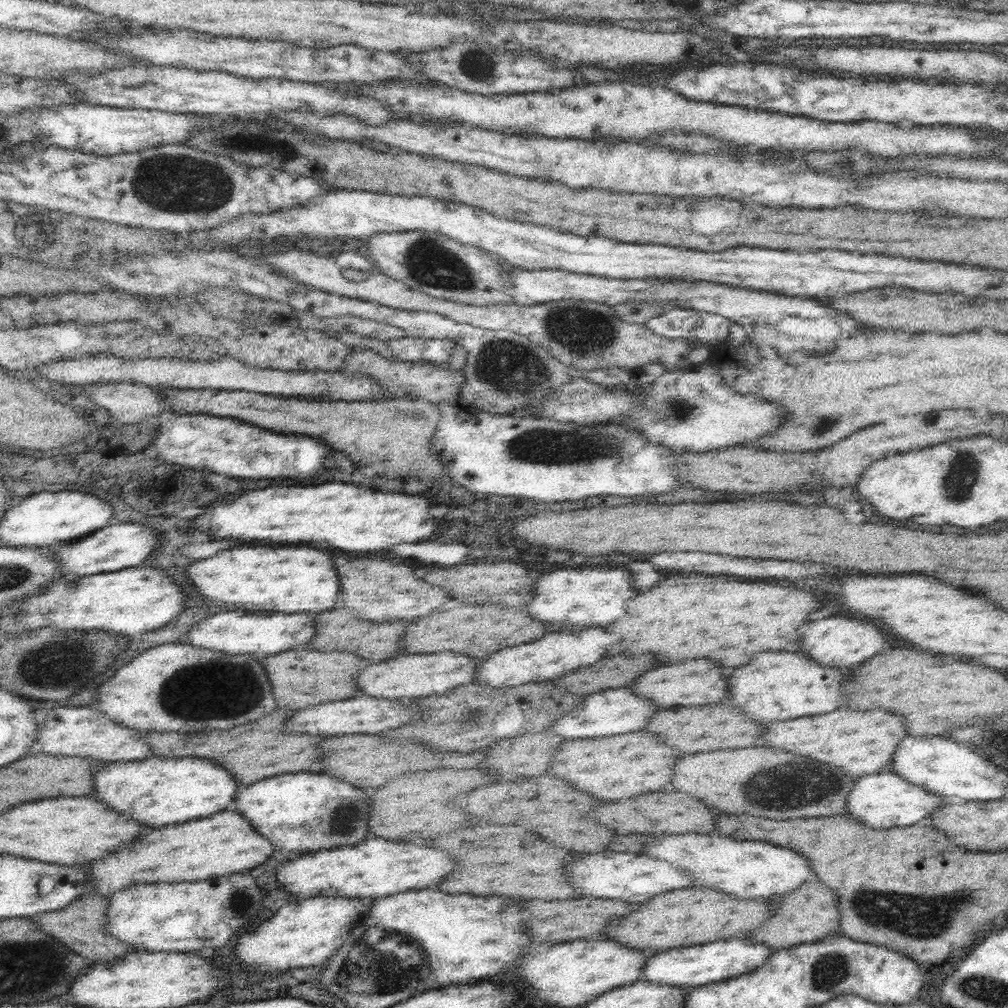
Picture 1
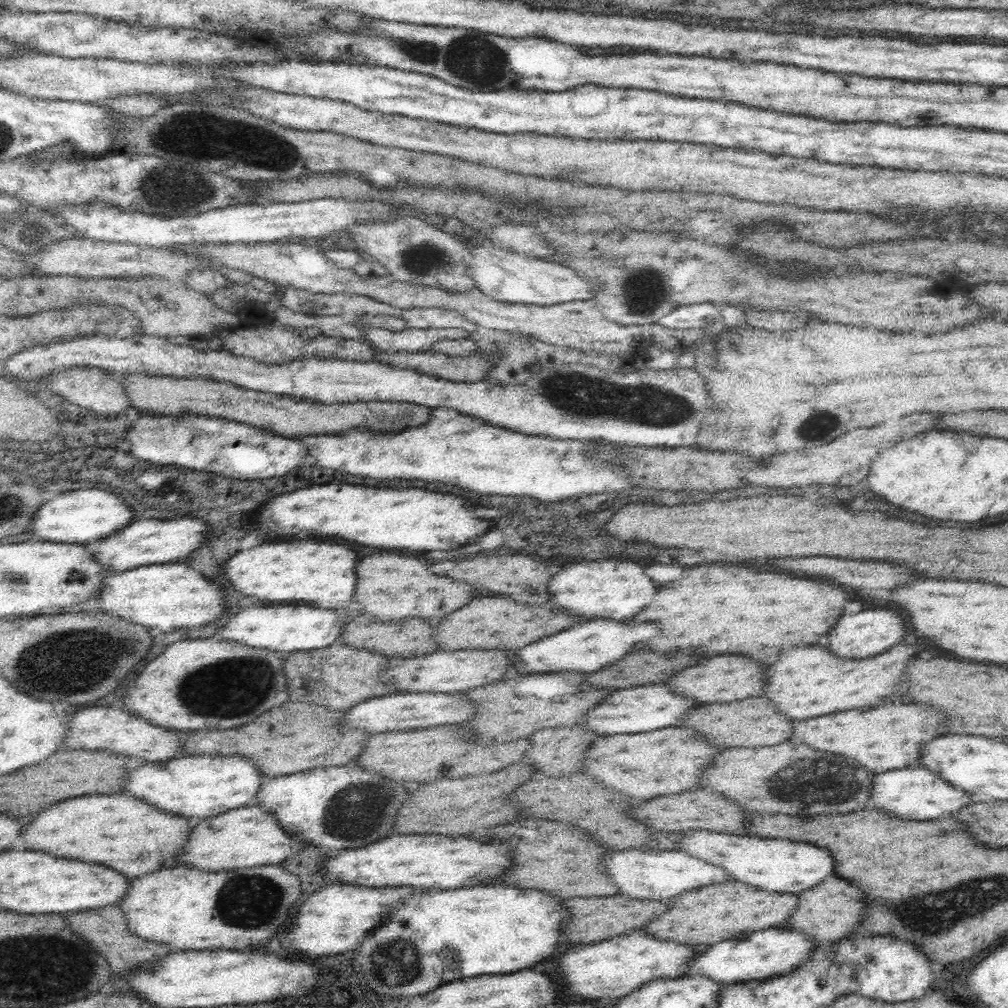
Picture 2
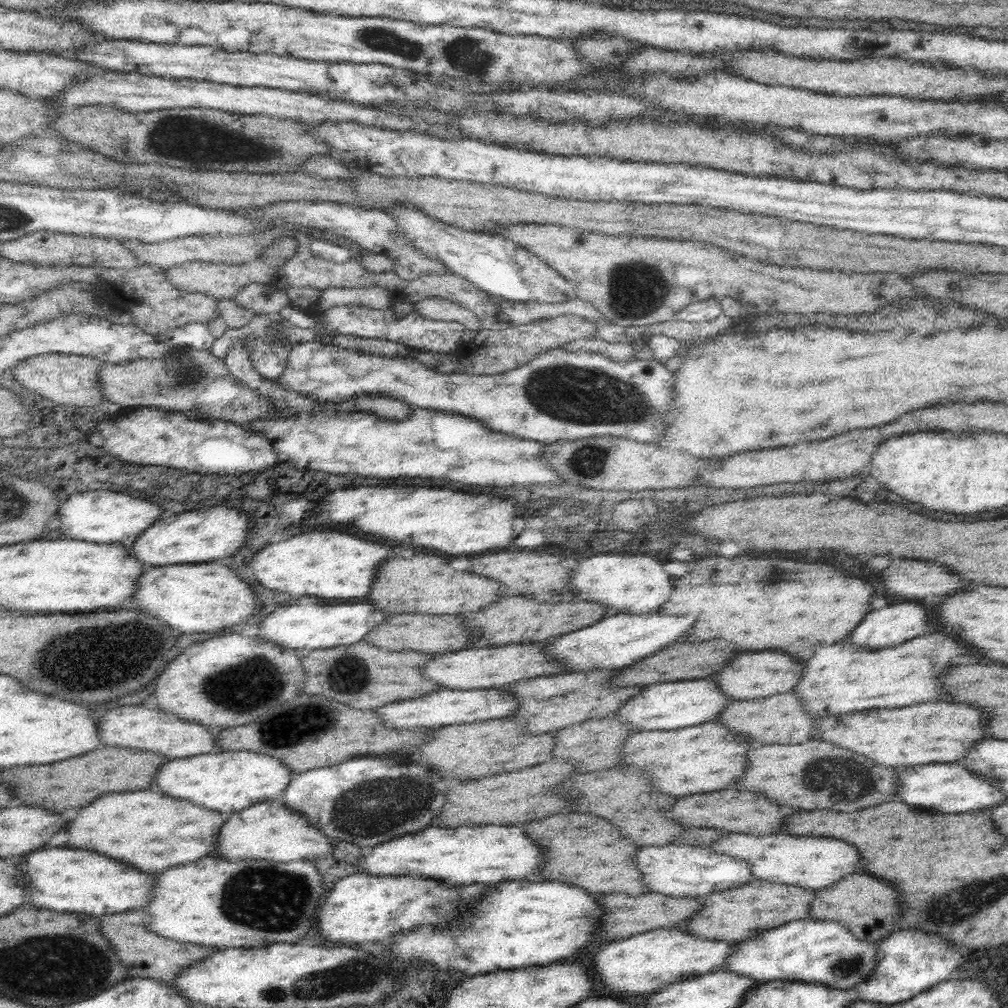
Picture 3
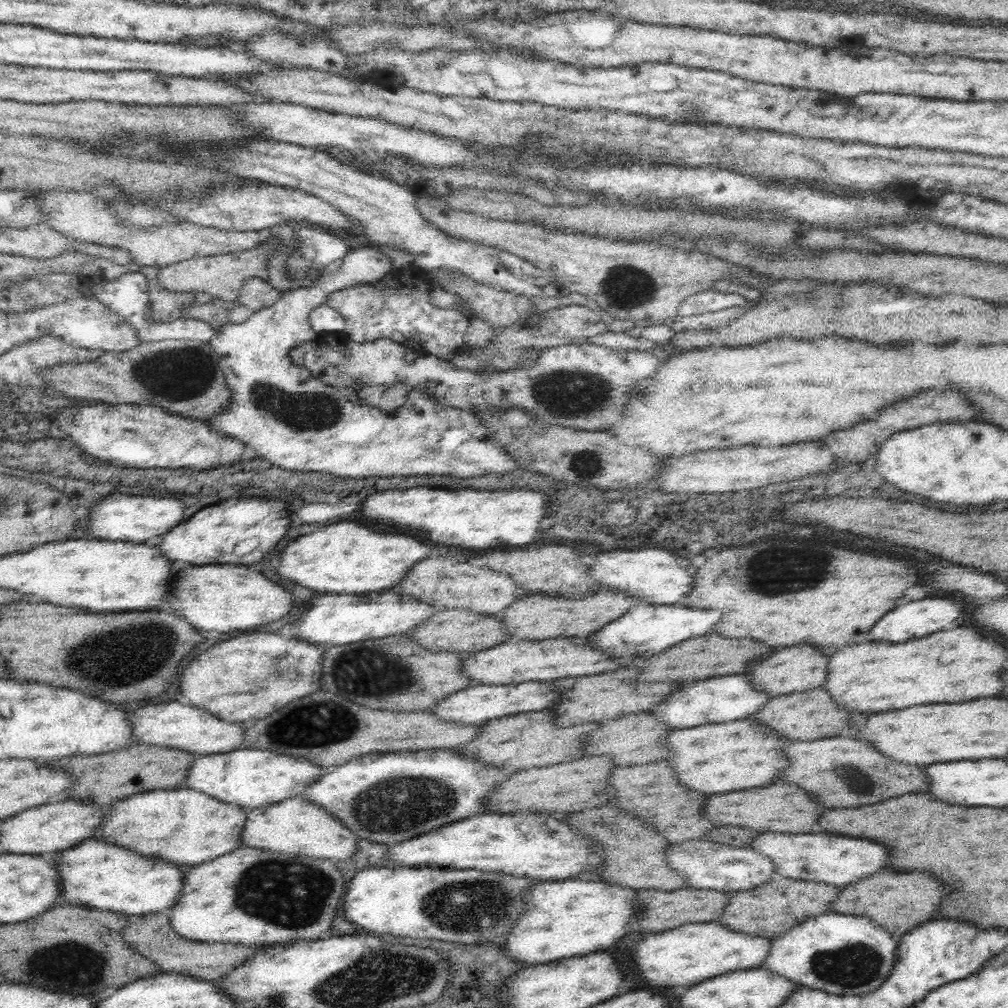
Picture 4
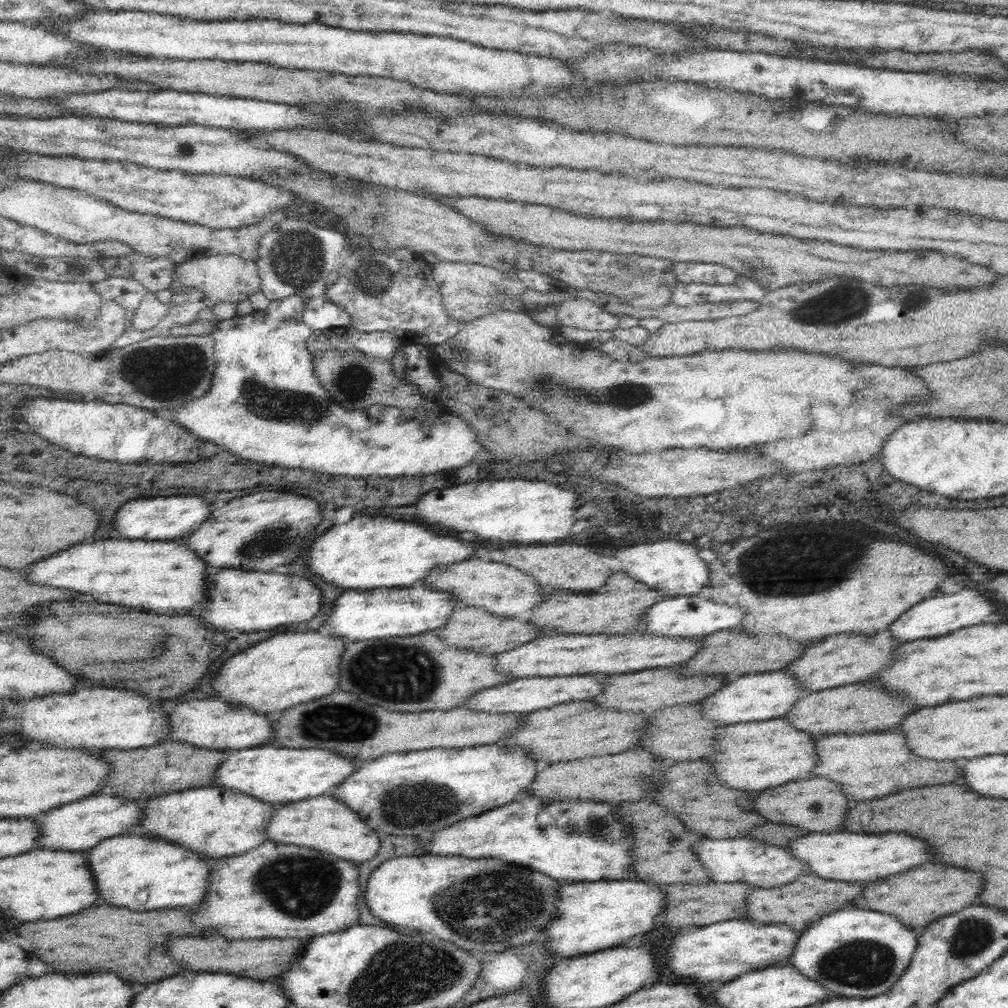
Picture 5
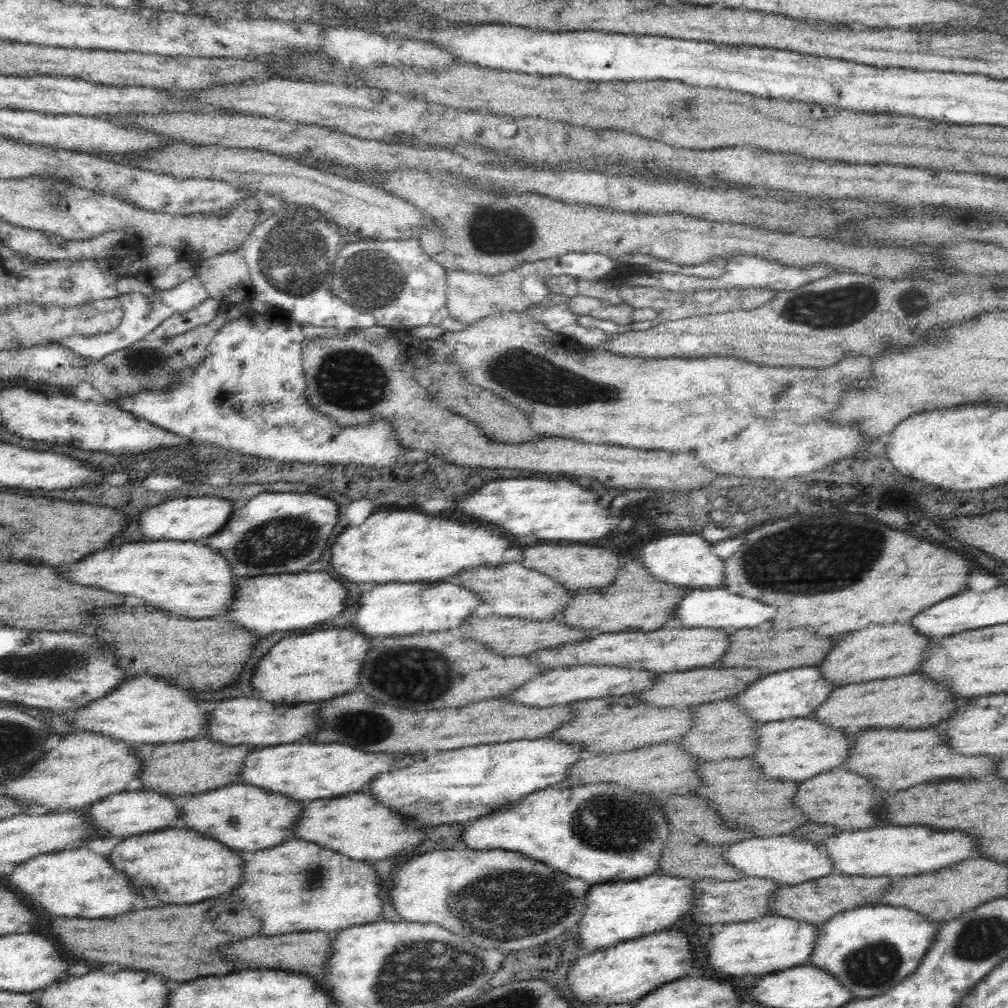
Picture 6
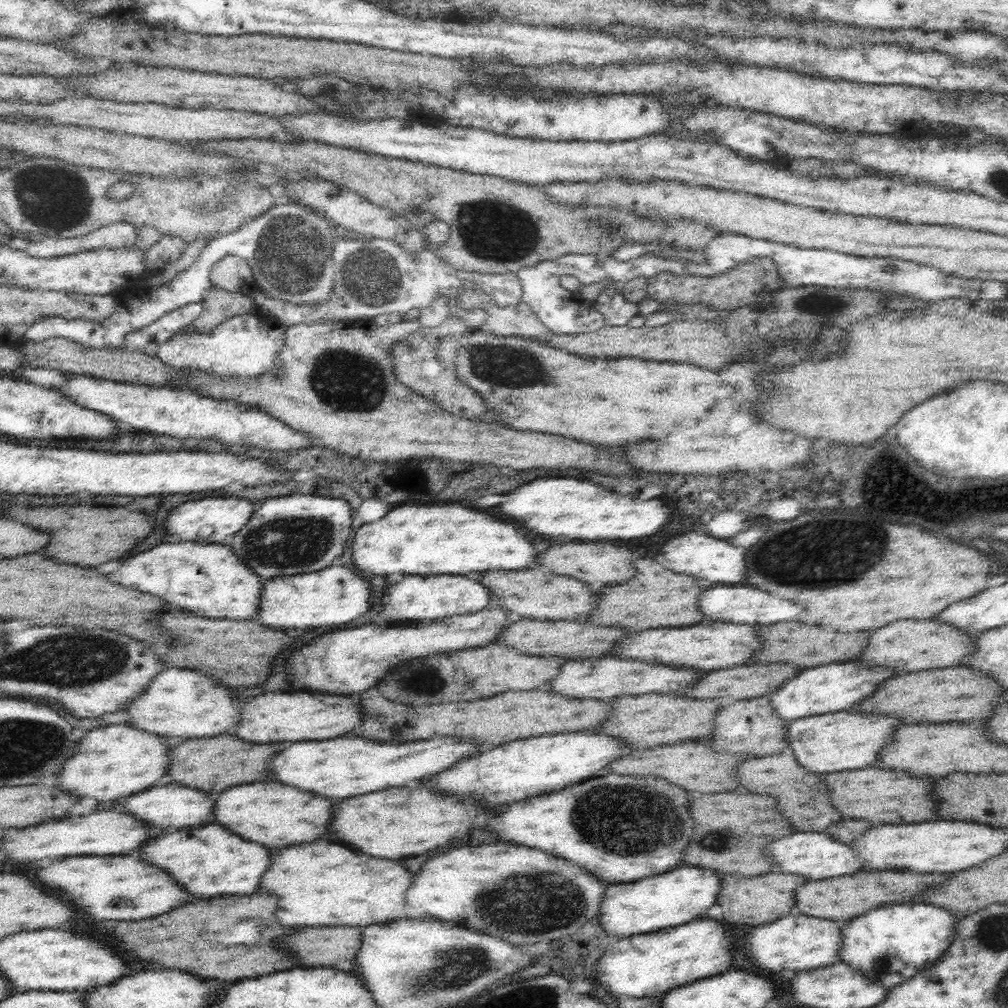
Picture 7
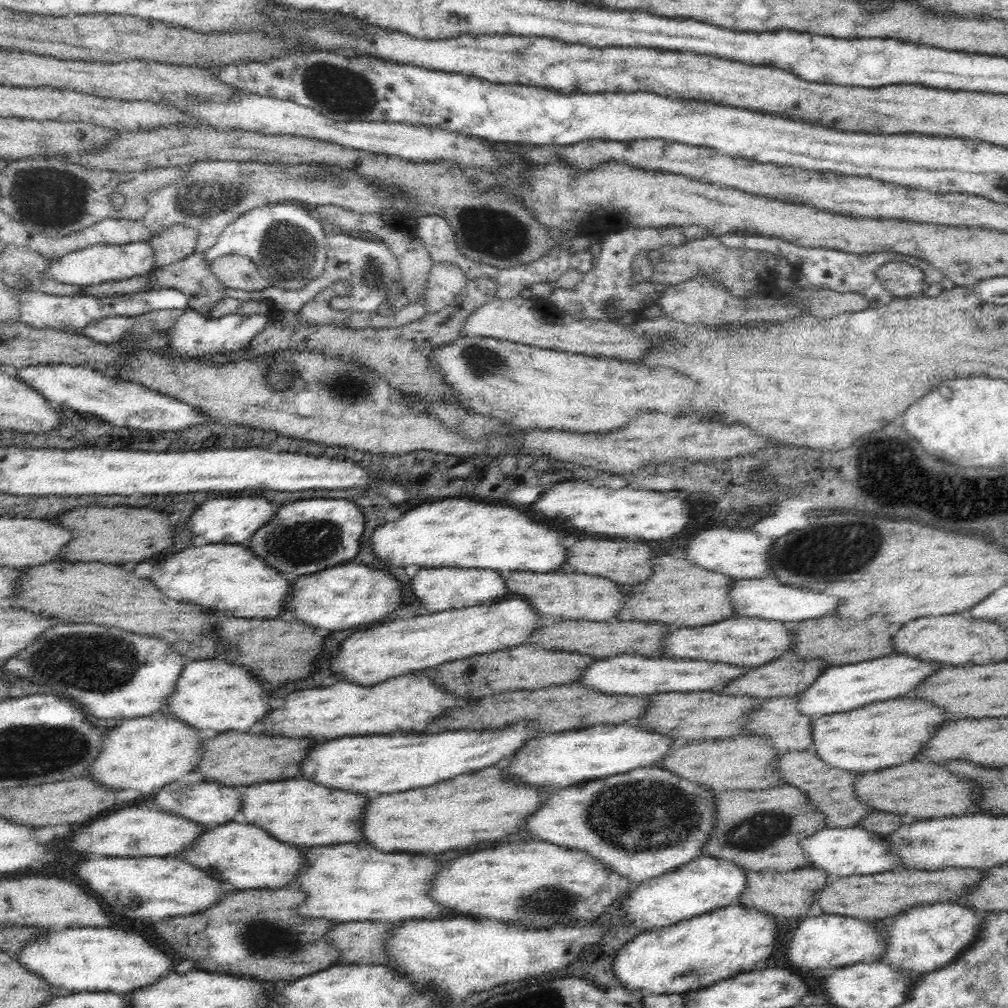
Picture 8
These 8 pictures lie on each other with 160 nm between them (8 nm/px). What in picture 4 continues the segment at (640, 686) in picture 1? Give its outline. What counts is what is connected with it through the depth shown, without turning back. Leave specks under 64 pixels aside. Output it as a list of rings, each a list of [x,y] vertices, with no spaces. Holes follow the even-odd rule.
[[[810,644],[782,648],[782,650],[774,652],[772,656],[764,658],[762,662],[758,662],[752,670],[748,670],[748,678],[750,678],[750,683],[754,684],[754,688],[764,692],[768,698],[810,690],[810,688],[824,684],[824,680],[826,680],[826,658],[820,654],[820,650],[816,650]]]

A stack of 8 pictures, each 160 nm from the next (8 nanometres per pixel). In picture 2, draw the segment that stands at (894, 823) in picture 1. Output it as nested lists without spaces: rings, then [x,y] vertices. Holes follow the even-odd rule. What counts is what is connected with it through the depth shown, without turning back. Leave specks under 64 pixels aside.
[[[911,767],[889,770],[872,776],[872,787],[867,802],[874,802],[876,808],[886,814],[902,820],[932,820],[940,816],[950,816],[950,812],[960,810],[970,804],[970,796],[962,790],[954,790],[944,779],[922,767]]]

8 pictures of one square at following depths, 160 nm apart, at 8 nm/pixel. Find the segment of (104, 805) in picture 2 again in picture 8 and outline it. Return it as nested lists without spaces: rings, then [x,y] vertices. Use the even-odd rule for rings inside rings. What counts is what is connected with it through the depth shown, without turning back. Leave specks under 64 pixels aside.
[[[284,780],[246,786],[242,792],[242,814],[246,823],[266,831],[270,837],[293,846],[328,846],[363,840],[360,816],[368,798],[342,790],[328,790],[310,780]]]

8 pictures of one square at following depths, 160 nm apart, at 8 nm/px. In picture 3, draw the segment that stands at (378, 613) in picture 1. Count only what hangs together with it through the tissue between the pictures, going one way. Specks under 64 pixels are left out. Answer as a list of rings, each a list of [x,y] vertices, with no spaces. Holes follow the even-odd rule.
[[[416,554],[412,558],[390,558],[380,568],[378,574],[370,586],[368,598],[374,606],[378,606],[385,615],[412,614],[462,614],[462,612],[474,612],[490,602],[498,600],[500,584],[486,580],[476,574],[468,572],[454,572],[450,570],[448,562],[430,556],[430,554]],[[436,604],[442,604],[442,610],[438,610]]]

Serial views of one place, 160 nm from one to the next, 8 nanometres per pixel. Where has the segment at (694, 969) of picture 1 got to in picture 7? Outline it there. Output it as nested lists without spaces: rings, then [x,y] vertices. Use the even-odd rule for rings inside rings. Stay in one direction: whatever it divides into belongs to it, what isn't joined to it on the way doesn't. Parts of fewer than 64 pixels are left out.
[[[904,902],[878,907],[840,924],[842,942],[838,961],[862,973],[886,990],[921,973],[946,952],[954,940],[956,918],[948,910],[924,903]]]

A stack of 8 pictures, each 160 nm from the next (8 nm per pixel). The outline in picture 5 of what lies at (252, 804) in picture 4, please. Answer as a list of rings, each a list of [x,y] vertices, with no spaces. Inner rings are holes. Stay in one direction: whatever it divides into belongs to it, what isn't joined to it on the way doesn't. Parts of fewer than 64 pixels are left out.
[[[258,746],[229,752],[226,755],[228,758],[214,770],[215,778],[211,786],[246,794],[274,805],[326,795],[354,772],[352,761],[329,750]]]

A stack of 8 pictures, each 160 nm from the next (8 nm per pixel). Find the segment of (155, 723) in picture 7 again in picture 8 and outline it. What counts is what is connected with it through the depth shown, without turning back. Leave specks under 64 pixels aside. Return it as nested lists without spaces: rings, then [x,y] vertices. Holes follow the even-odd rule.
[[[198,660],[182,668],[182,674],[178,674],[178,680],[174,682],[174,690],[158,715],[180,720],[196,730],[246,732],[252,724],[260,722],[268,710],[272,710],[264,698],[264,686],[258,684],[242,666],[232,666],[224,660]]]

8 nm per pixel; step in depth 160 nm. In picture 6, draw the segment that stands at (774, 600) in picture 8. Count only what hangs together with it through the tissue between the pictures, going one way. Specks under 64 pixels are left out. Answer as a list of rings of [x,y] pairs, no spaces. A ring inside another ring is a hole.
[[[694,590],[684,594],[684,598],[674,606],[672,618],[676,620],[680,628],[754,628],[774,616],[774,608],[760,604],[756,600],[748,600],[748,597],[742,597],[730,594],[726,590]]]

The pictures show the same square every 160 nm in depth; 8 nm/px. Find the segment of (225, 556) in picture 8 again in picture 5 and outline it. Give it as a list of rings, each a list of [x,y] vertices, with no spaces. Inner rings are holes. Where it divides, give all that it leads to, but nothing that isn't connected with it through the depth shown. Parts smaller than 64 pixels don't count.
[[[96,540],[96,542],[82,542],[76,544],[68,550],[62,550],[46,560],[38,560],[30,566],[26,580],[32,584],[48,584],[54,588],[68,588],[68,590],[76,590],[80,594],[90,594],[94,600],[98,602],[106,602],[106,604],[120,604],[120,606],[132,606],[132,608],[142,608],[144,611],[151,610],[152,613],[158,615],[168,614],[186,614],[190,608],[193,611],[194,606],[202,602],[202,594],[204,594],[204,578],[206,578],[206,570],[204,570],[204,562],[190,552],[186,546],[182,546],[182,542],[174,544],[174,542],[132,542],[132,540]]]

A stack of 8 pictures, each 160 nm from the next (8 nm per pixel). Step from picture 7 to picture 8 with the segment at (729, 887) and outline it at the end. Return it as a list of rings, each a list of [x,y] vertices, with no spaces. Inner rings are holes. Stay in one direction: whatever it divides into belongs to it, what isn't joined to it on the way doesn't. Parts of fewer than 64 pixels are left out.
[[[812,866],[781,873],[769,870],[744,871],[744,877],[746,877],[746,886],[738,894],[736,904],[756,909],[756,911],[778,921],[786,918],[800,919],[811,913],[813,910],[812,894],[829,882],[828,875],[822,869],[816,869]]]

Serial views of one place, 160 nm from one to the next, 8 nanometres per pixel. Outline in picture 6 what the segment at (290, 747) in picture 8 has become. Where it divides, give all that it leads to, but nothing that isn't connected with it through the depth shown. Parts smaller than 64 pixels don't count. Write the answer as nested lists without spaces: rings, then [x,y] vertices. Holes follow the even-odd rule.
[[[190,738],[190,742],[178,741],[157,745],[132,745],[134,757],[138,759],[138,774],[132,789],[154,791],[166,796],[200,794],[206,790],[216,790],[238,782],[238,772],[246,754],[256,748],[248,745],[224,746],[210,742],[208,738]]]

